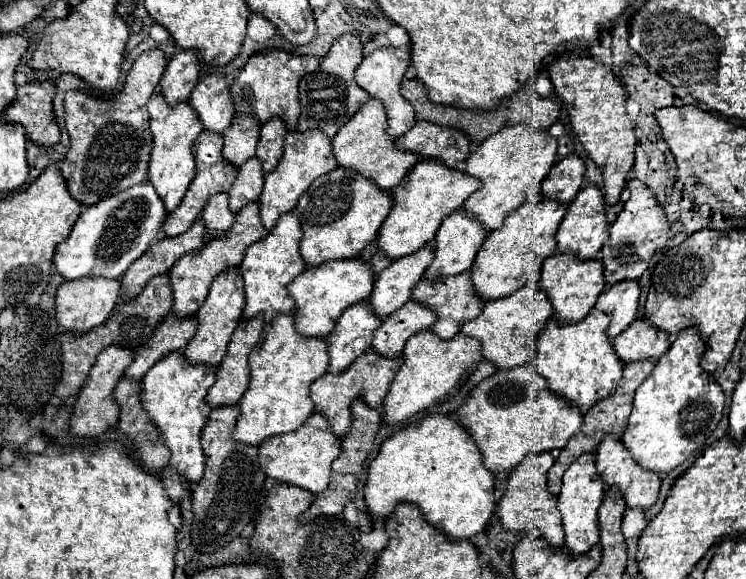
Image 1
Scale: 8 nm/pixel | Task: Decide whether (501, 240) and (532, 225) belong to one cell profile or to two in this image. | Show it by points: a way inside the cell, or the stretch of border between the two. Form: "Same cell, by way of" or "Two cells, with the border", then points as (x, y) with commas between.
Same cell, by way of (515, 225)

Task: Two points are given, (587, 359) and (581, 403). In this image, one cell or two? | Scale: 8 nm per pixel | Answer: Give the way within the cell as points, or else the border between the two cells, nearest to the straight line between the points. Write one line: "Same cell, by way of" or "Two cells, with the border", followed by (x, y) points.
Same cell, by way of (590, 381)

